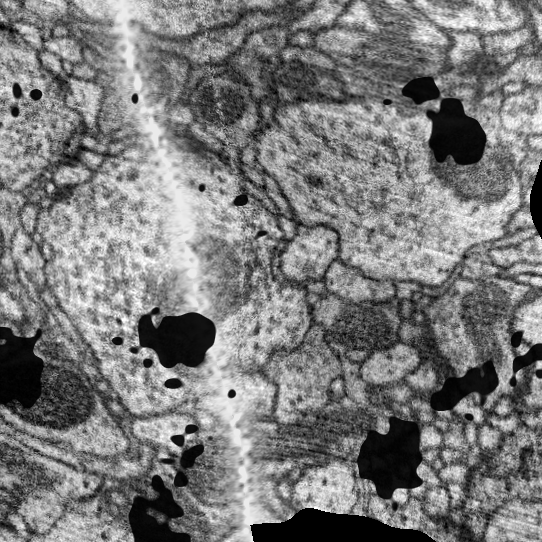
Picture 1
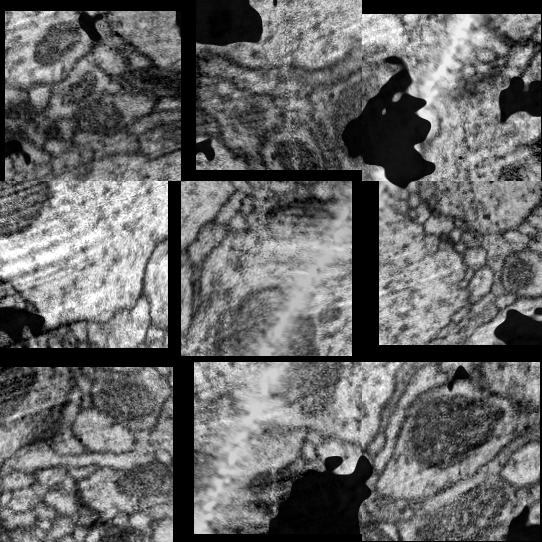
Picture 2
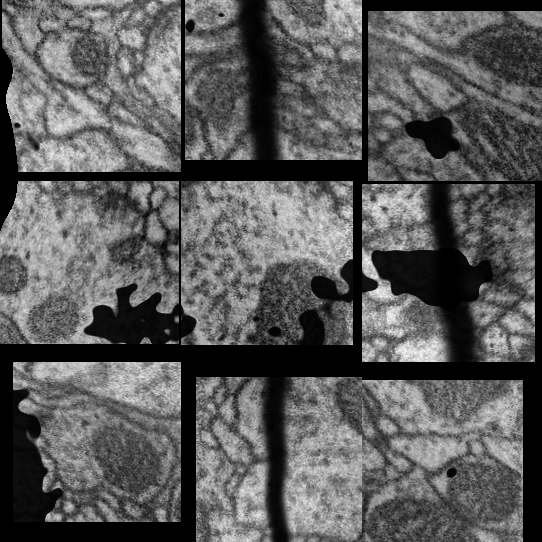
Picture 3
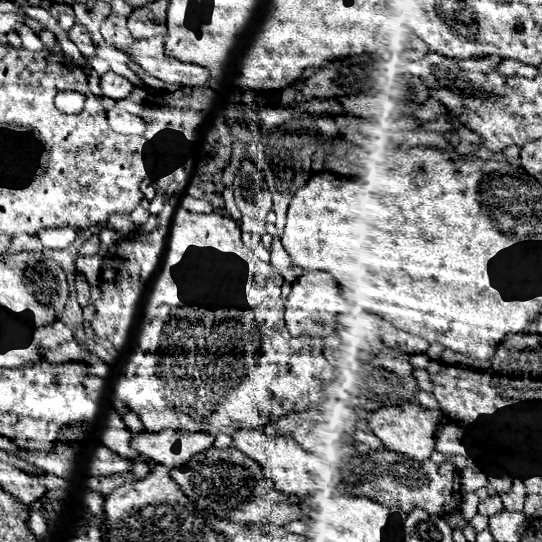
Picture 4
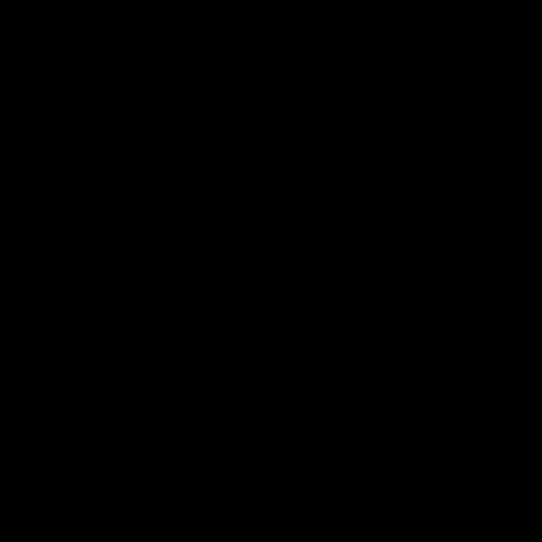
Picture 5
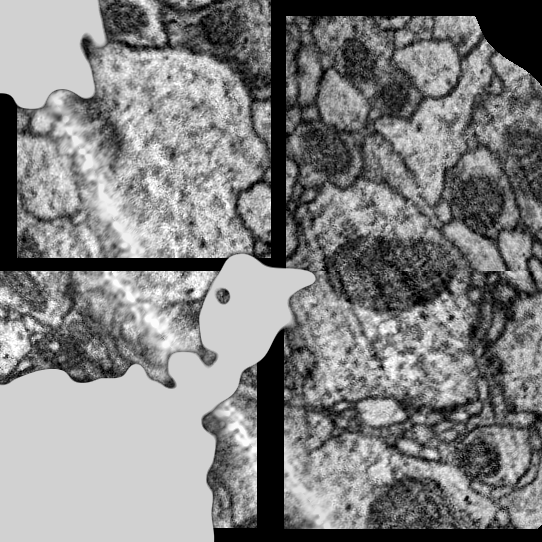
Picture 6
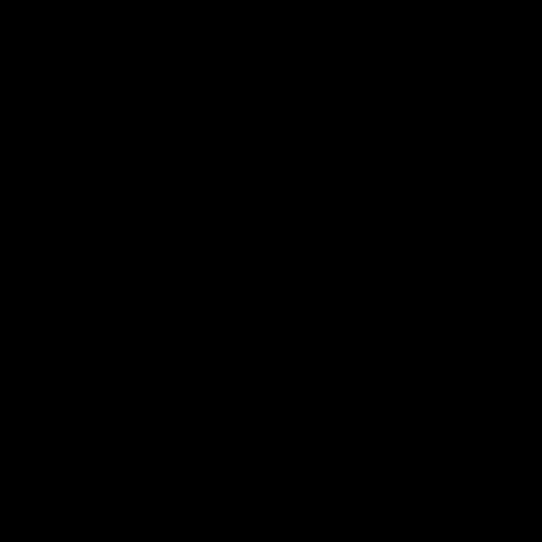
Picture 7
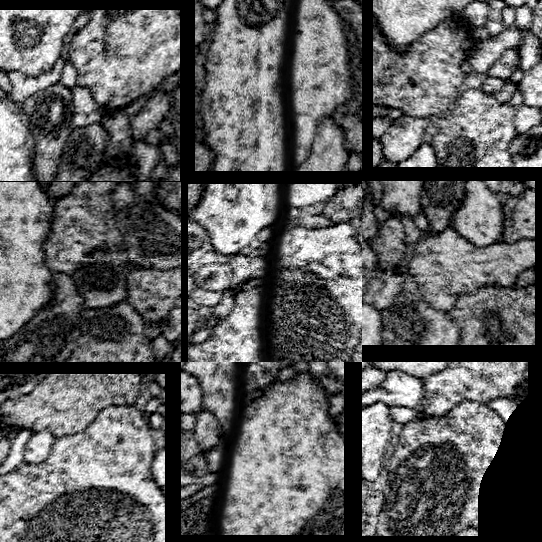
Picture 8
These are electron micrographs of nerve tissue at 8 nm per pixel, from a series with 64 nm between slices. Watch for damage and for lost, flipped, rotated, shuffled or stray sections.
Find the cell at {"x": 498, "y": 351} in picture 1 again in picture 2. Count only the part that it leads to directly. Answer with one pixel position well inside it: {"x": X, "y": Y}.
{"x": 23, "y": 389}

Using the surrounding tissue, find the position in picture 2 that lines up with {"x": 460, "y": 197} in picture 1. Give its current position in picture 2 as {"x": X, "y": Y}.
{"x": 25, "y": 228}

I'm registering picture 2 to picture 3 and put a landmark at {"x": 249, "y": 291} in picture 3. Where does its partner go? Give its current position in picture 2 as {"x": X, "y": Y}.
{"x": 327, "y": 331}

